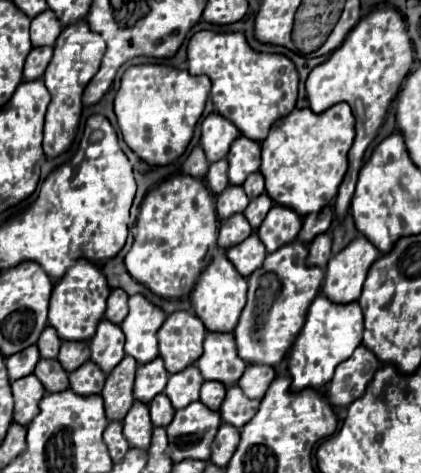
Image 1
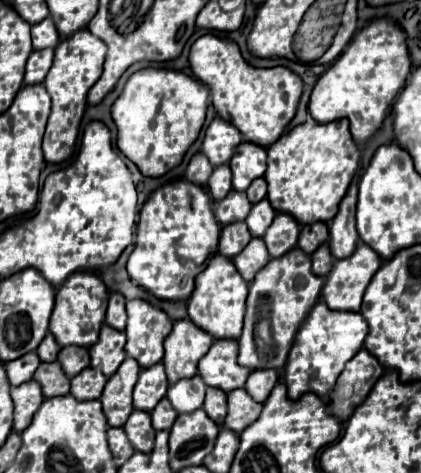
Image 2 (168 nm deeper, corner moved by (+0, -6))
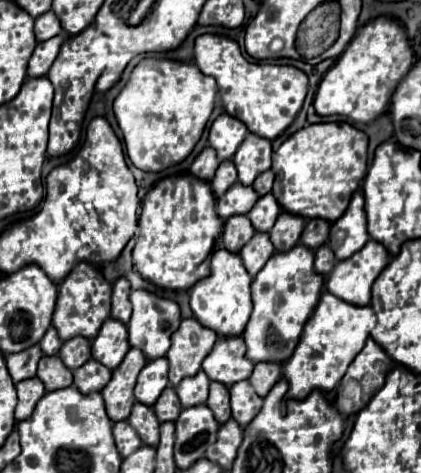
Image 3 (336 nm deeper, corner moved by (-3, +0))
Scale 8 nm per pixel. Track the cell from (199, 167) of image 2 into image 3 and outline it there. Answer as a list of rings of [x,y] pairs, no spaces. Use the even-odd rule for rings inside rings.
[[[207,146],[207,148],[203,148],[203,152],[193,160],[193,164],[191,164],[191,174],[197,176],[197,178],[201,178],[201,180],[207,180],[207,182],[209,182],[209,180],[215,176],[217,166],[219,166],[219,160],[217,160],[217,156],[215,156],[215,150],[213,150],[211,146]]]

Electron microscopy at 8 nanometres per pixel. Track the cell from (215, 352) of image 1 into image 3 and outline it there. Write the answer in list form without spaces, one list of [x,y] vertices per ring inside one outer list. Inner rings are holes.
[[[241,336],[217,338],[211,354],[203,360],[203,370],[209,380],[217,380],[225,386],[247,380],[253,366],[255,364],[245,358],[245,342]]]

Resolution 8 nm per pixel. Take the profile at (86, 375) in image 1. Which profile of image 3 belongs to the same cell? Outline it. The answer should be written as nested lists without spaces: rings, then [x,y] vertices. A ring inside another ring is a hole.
[[[89,360],[85,362],[81,368],[77,368],[73,372],[75,376],[75,386],[83,392],[83,394],[89,394],[89,392],[99,392],[105,388],[105,384],[109,382],[111,378],[111,370],[105,368],[101,362],[97,360]]]

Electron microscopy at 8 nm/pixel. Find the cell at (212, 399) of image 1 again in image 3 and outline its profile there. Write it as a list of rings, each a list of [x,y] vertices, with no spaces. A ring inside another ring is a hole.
[[[211,382],[209,398],[207,398],[207,406],[211,408],[211,412],[215,414],[215,420],[217,420],[219,424],[227,422],[227,420],[231,418],[229,390],[227,390],[227,386],[223,386],[221,382]]]

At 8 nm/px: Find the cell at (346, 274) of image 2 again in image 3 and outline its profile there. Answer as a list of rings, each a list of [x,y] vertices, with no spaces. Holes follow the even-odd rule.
[[[369,240],[359,252],[347,260],[339,260],[327,276],[327,290],[355,306],[367,306],[371,300],[371,284],[389,264],[389,252],[383,244]]]

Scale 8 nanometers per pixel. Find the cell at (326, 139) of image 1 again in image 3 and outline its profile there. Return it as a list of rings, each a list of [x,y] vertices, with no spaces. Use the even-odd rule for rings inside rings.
[[[347,122],[309,124],[291,134],[273,154],[273,196],[283,210],[335,222],[367,172],[367,136]]]

